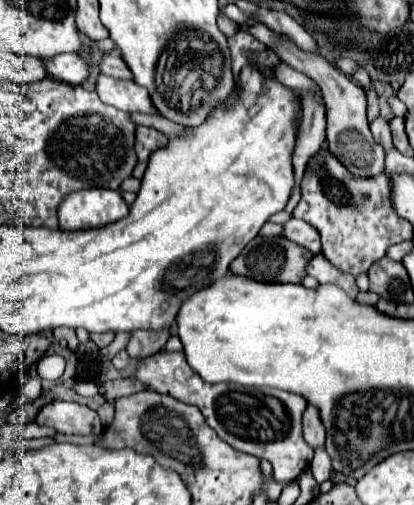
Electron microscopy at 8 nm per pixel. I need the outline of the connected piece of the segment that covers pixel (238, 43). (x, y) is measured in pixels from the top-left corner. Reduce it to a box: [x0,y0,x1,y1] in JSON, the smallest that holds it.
[228,31,266,77]

